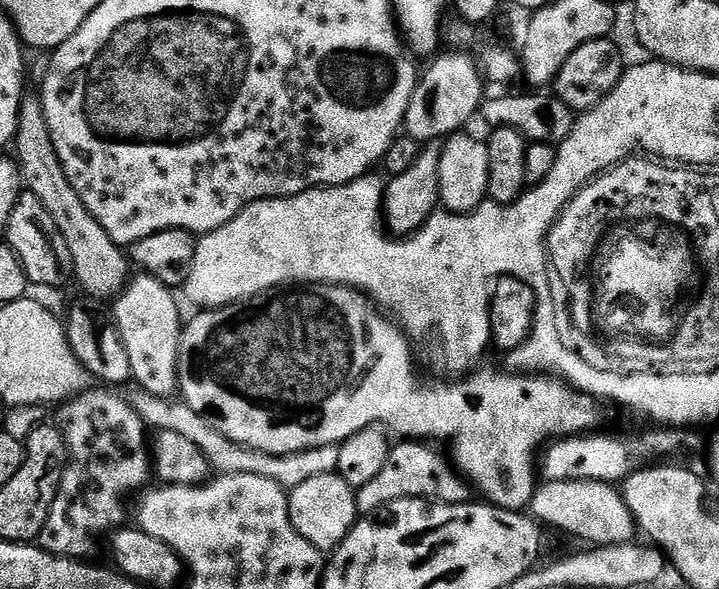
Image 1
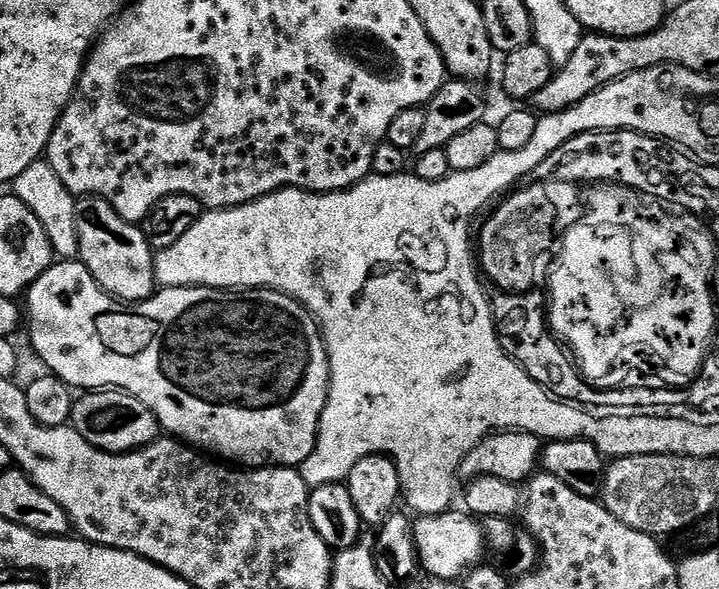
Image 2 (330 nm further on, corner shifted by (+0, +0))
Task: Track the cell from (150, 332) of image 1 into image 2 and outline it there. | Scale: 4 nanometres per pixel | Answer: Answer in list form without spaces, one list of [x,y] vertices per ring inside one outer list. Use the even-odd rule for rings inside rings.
[[[94,196],[77,199],[76,237],[80,243],[79,261],[90,270],[103,292],[108,292],[125,304],[149,300],[157,291],[154,249],[144,237],[143,227],[122,218],[105,200]]]

